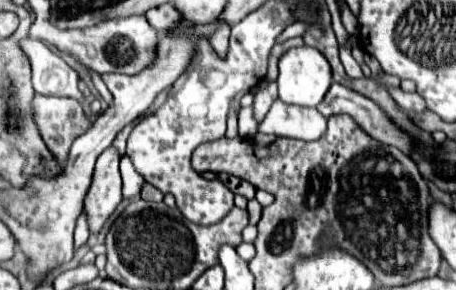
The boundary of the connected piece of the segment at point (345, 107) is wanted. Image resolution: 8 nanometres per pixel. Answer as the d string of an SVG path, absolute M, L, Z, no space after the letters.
M333 84L329 88L329 94L323 98L317 110L323 116L349 114L371 138L403 150L403 138L399 138L399 130L395 130L395 126L387 122L383 110L379 110L379 106L375 106L375 102L371 102L369 98L363 98L361 94L341 84Z

